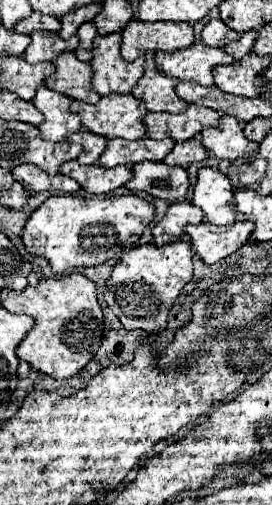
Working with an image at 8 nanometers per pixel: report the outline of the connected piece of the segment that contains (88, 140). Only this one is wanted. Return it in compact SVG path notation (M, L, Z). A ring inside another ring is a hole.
M77 131L77 133L73 133L73 135L69 137L69 141L71 141L71 143L79 143L79 145L83 147L83 153L79 155L77 161L79 161L81 165L93 165L93 163L99 161L99 157L101 157L101 153L105 151L109 139L99 137L99 135L95 135L95 133L91 133L91 131Z

